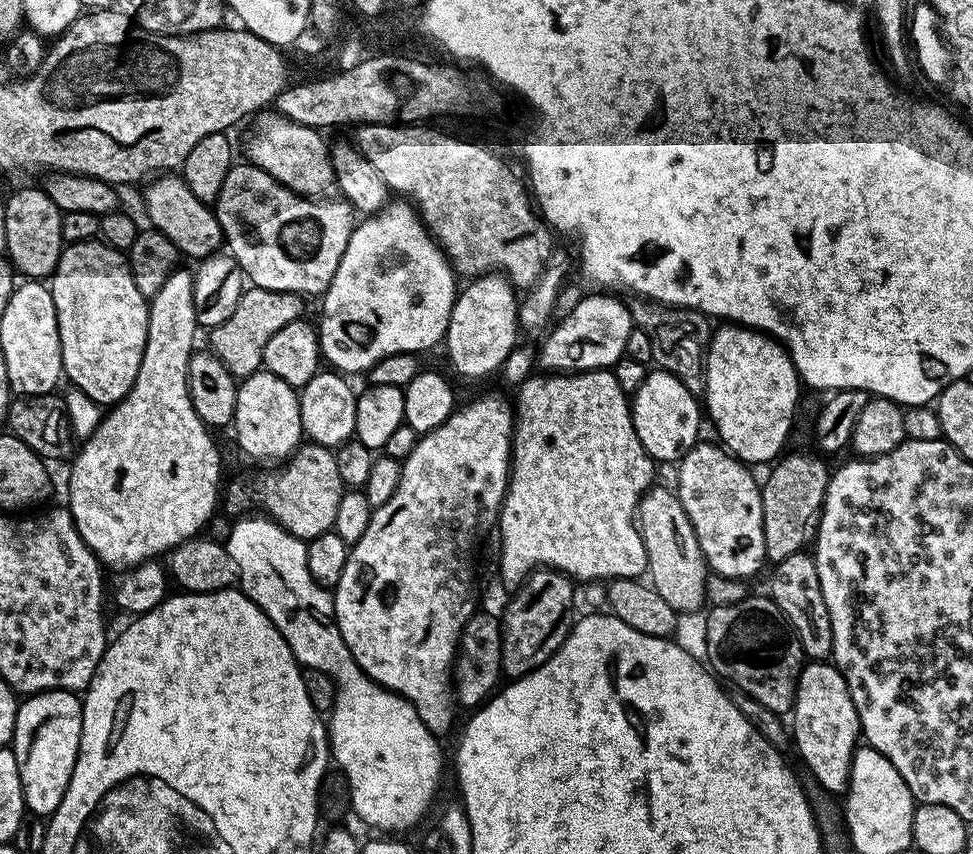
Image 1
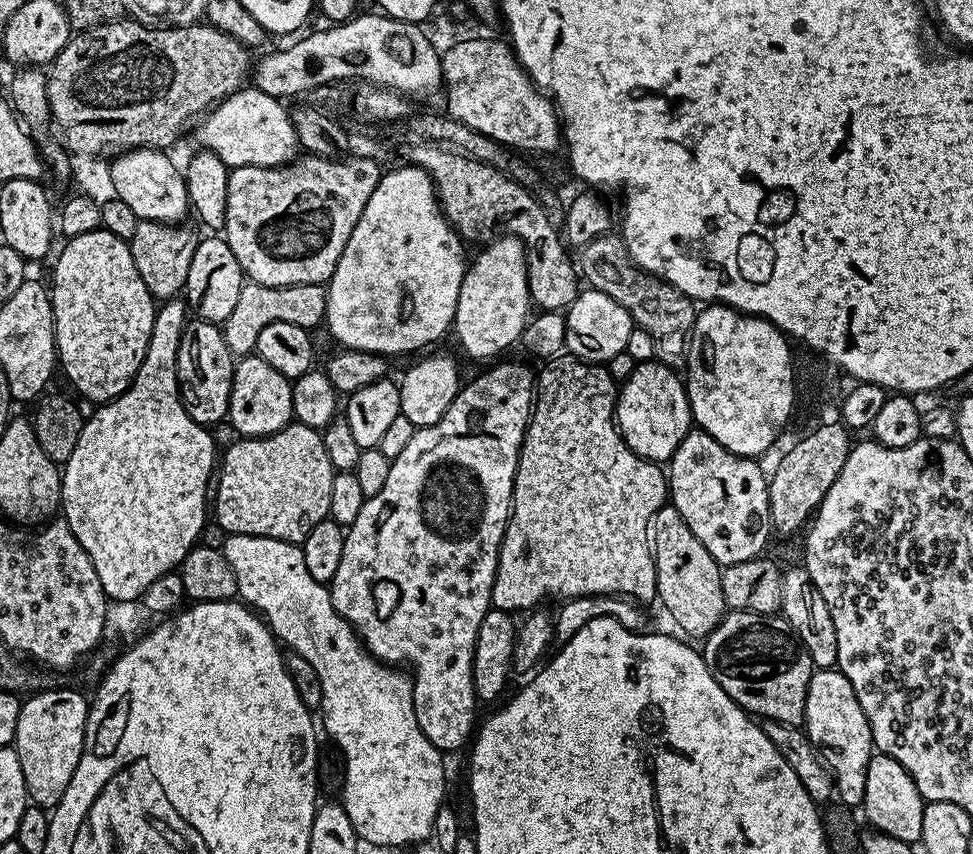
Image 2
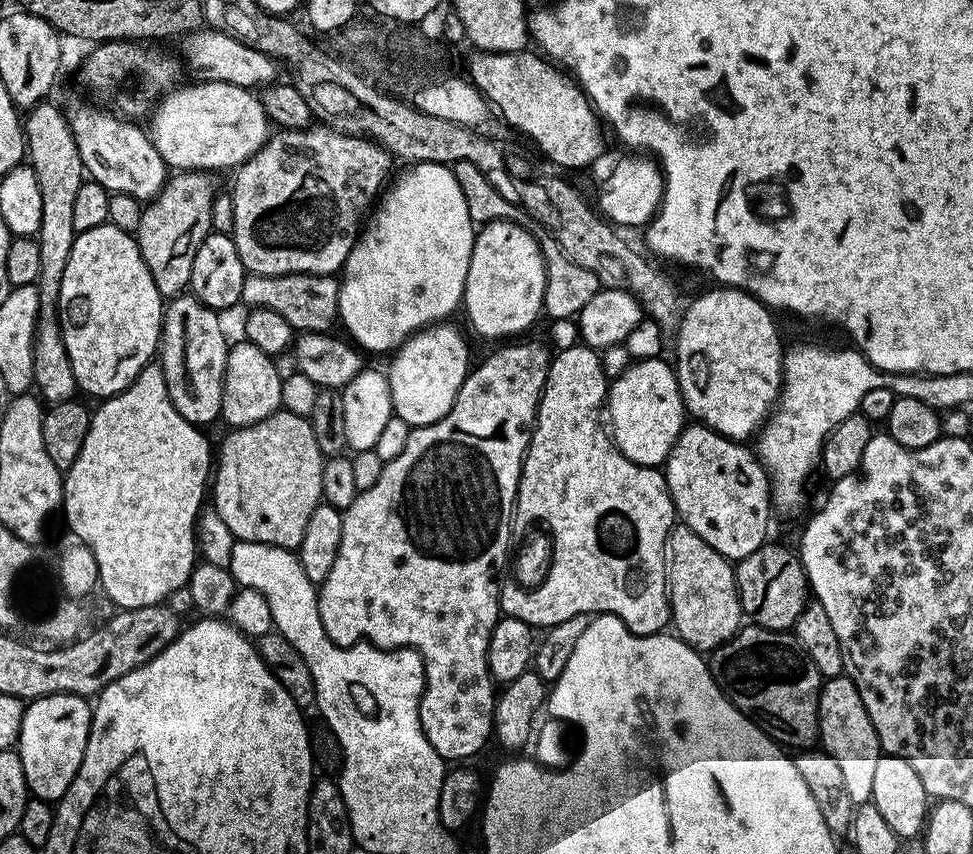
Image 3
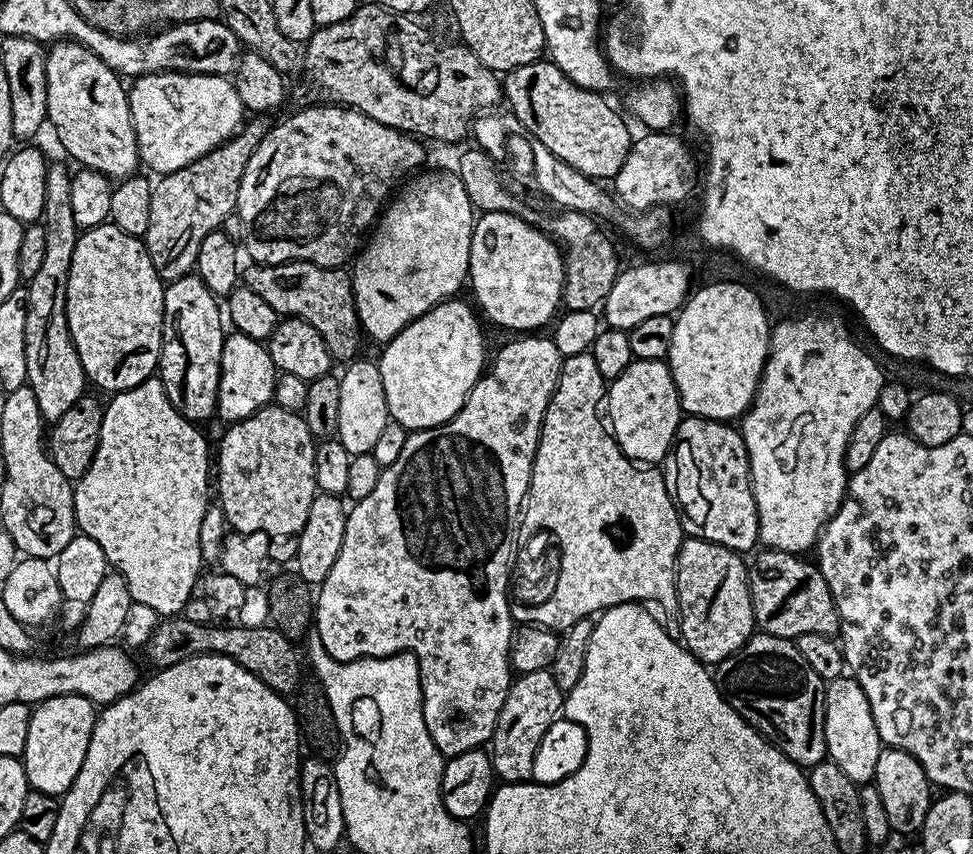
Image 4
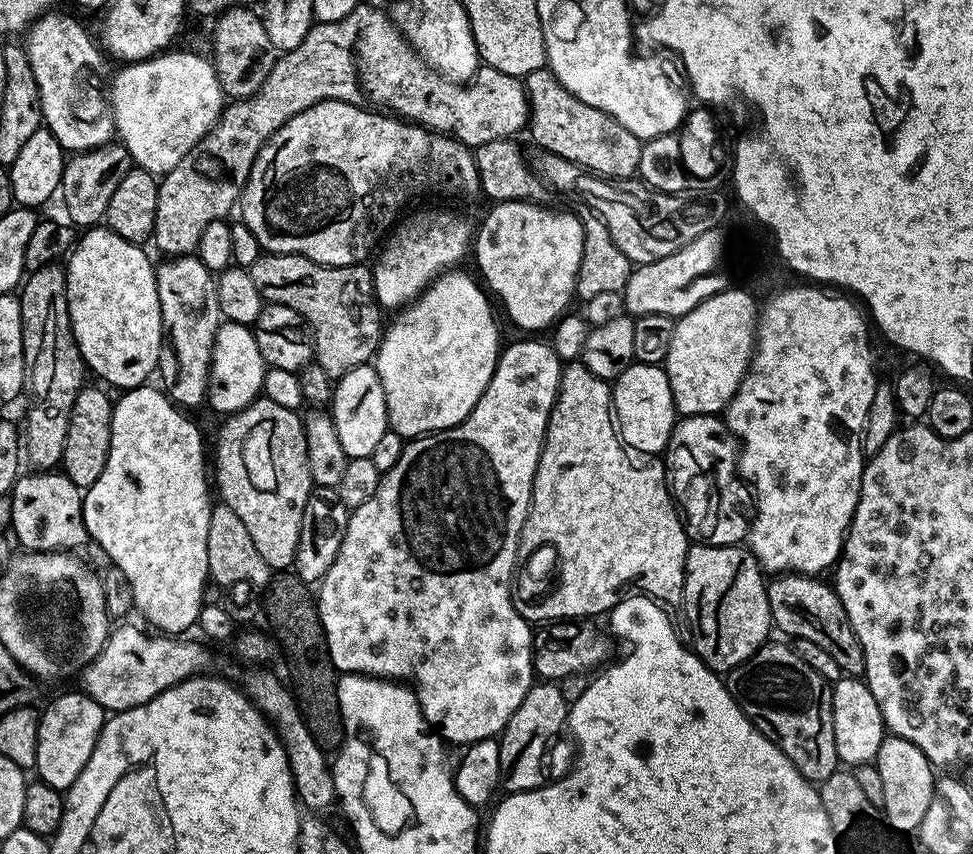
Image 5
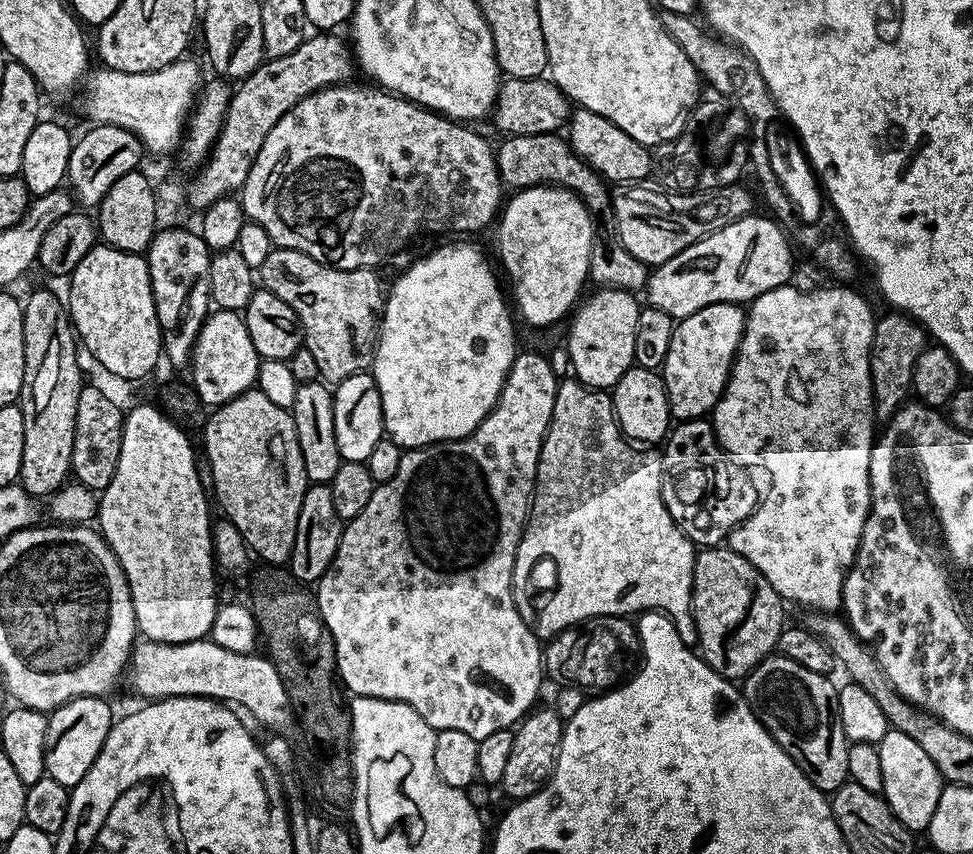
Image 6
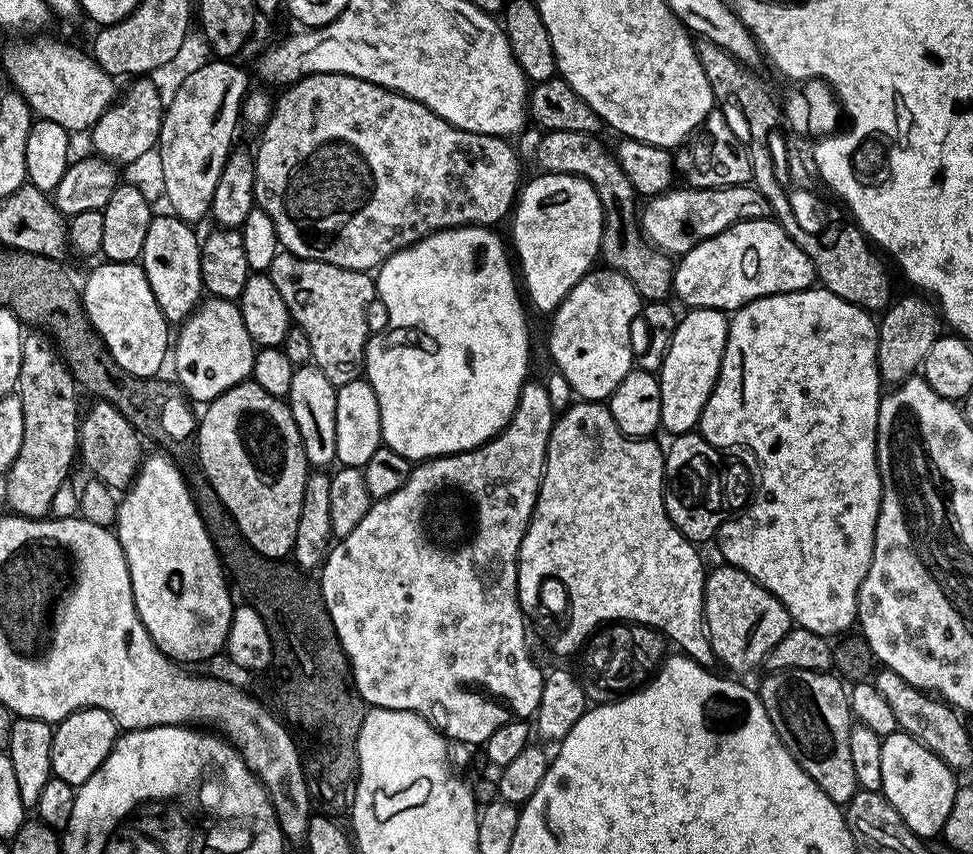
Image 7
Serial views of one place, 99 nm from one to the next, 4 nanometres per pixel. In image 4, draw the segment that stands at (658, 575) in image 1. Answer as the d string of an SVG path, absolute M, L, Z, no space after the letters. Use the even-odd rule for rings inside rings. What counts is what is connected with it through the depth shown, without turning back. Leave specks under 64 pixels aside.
M688 536L680 544L680 556L676 559L676 597L680 603L678 636L684 647L705 666L715 666L730 658L730 654L734 654L757 631L748 585L749 565L746 560L744 564L744 560L745 557L734 549L697 536Z

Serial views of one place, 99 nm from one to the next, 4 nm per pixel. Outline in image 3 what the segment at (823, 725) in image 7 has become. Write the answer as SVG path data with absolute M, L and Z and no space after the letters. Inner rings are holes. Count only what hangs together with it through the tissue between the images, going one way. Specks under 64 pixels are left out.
M754 623L741 626L726 643L710 653L710 667L717 686L727 696L728 701L739 712L752 717L770 740L775 740L788 750L808 750L817 743L820 726L818 702L822 677L791 631L775 632Z

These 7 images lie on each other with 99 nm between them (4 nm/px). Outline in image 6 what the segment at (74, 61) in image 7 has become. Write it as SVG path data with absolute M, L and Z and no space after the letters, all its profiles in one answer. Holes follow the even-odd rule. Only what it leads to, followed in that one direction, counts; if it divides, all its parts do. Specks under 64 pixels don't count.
M189 58L176 60L156 72L126 74L122 70L101 67L87 81L89 92L84 100L84 112L93 125L113 124L133 132L151 152L172 152L181 147L186 121L202 88L200 68Z

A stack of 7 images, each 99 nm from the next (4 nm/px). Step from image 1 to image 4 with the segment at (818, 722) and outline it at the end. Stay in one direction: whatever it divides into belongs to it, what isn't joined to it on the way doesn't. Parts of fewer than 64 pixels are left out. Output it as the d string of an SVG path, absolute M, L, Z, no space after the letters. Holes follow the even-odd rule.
M845 674L827 681L824 689L824 729L828 747L827 759L837 764L842 773L857 786L873 783L882 745L878 726L874 726L870 702L866 702L866 694L855 676Z

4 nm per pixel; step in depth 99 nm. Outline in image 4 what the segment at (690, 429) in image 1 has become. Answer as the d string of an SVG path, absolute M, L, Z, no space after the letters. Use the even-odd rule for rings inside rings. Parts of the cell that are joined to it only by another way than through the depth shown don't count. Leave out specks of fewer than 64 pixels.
M633 360L622 374L611 381L606 388L606 420L610 425L610 431L616 440L616 445L621 448L633 462L639 462L644 466L656 466L660 459L671 453L676 438L676 431L682 419L680 395L674 386L674 378L670 374L667 363L663 360Z

